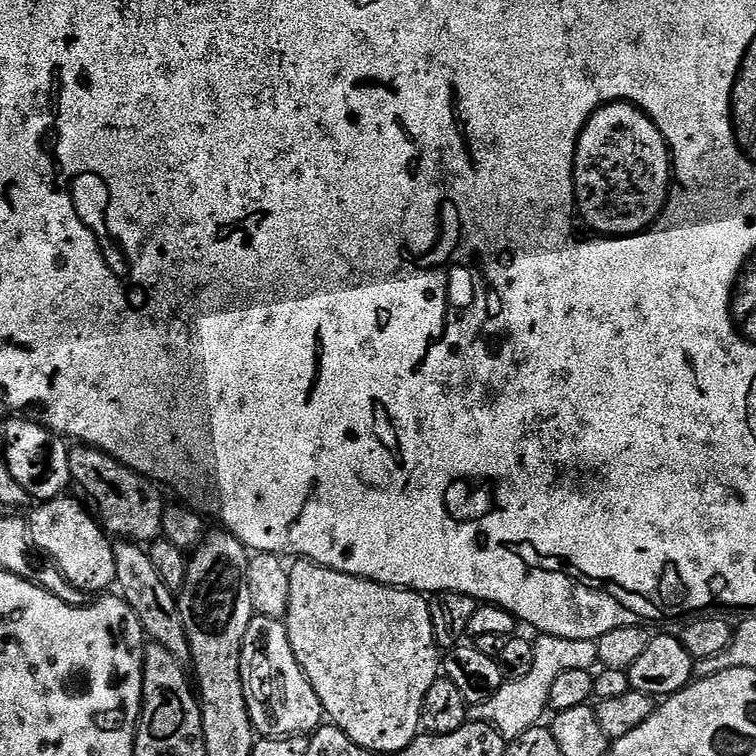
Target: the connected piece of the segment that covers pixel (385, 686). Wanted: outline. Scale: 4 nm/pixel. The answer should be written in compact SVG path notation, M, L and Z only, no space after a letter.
M303 558L297 559L293 564L296 565L291 565L288 568L290 584L286 615L288 645L292 648L298 666L304 671L304 677L310 682L313 694L318 698L320 705L324 707L324 716L327 719L332 719L329 721L335 727L341 728L359 748L365 748L370 754L376 754L376 752L398 754L402 750L406 750L406 746L410 746L421 731L422 698L426 698L426 690L430 690L430 686L438 679L438 645L434 638L434 626L430 622L428 600L421 593L409 592L406 588L390 588L386 584L363 580L361 576L335 572L332 568L323 568L321 564L313 564L312 561Z

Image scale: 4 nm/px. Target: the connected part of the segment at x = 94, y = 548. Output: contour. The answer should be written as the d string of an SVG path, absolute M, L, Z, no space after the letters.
M65 494L57 500L46 500L35 505L36 509L26 516L29 541L33 549L40 551L41 548L52 559L49 561L60 569L60 573L71 582L73 588L85 594L107 593L116 582L113 541L100 527L95 515L83 503L80 505L70 497Z

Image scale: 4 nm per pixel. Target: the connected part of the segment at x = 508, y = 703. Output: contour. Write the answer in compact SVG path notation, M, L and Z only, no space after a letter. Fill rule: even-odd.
M540 634L535 637L532 649L534 662L526 678L508 680L501 684L499 690L485 704L477 704L469 709L471 721L495 728L500 739L505 742L518 738L520 734L526 733L526 730L541 723L540 707L543 709L547 705L548 692L559 675L570 670L589 671L595 669L598 664L595 640L571 640Z

